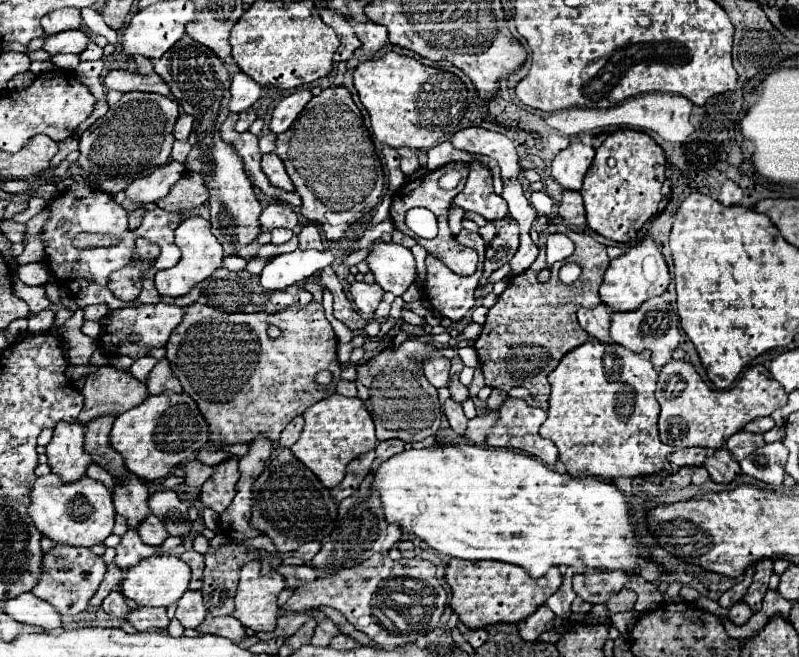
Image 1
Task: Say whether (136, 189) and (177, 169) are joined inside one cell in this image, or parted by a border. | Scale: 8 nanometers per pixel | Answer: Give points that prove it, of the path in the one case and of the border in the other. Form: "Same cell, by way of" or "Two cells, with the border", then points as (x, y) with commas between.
Same cell, by way of (176, 168)

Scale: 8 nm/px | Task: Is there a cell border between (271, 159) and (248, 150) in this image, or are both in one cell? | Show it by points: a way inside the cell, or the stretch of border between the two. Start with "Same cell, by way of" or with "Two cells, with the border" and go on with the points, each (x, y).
Two cells, with the border (262, 154), (260, 165), (262, 171), (269, 177), (270, 183), (277, 188), (281, 188), (281, 190), (286, 190), (287, 192), (294, 191)

